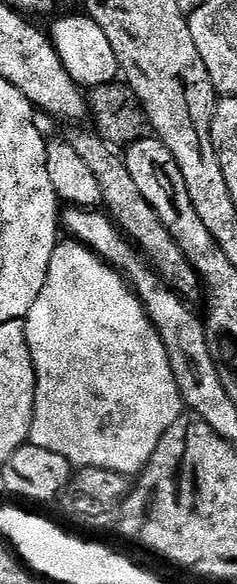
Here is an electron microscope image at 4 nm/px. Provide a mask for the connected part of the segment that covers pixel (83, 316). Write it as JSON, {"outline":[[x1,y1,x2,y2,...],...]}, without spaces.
{"outline":[[60,241,50,257,46,285,42,285,38,301,34,301,24,320,24,332,36,370,31,446,59,453,76,469,93,467,129,477,139,476,150,457,154,457,162,433,186,411,162,337,158,337,148,320,140,298,89,247,75,241]]}

